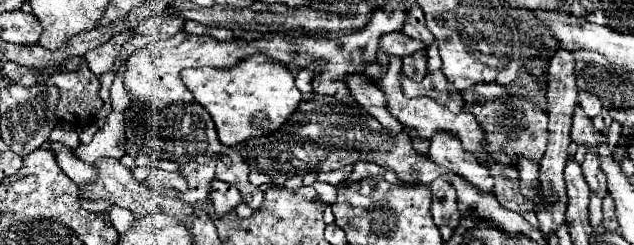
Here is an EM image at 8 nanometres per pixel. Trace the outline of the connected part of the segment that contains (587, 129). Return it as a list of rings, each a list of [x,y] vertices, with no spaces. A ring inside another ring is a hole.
[[[576,107],[576,111],[574,111],[574,123],[572,123],[570,137],[572,137],[574,143],[586,145],[586,147],[606,145],[606,137],[598,129],[594,129],[592,119],[580,107]]]

